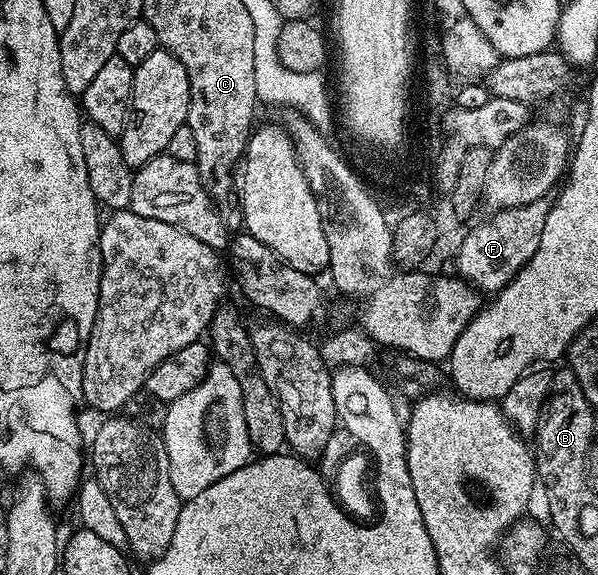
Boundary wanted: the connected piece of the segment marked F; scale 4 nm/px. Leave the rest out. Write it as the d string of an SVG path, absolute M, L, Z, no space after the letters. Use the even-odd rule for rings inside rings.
M535 201L517 209L502 209L493 212L489 221L482 222L473 233L465 235L464 242L460 245L460 254L456 257L457 270L455 269L455 272L481 292L500 292L512 281L513 277L518 275L518 271L522 271L526 267L528 260L538 251L538 243L542 239L548 210L549 206L544 201Z

